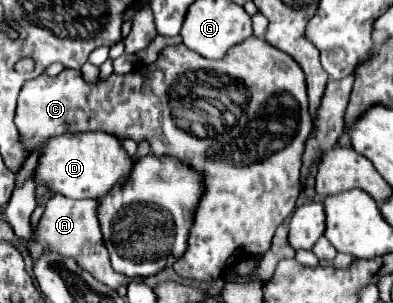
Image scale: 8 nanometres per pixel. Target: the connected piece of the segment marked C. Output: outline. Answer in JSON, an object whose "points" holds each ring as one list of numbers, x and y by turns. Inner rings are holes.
{"points":[[252,36,244,44,232,48,232,56,228,56,228,60,206,60,202,56,196,56,196,52,184,48,184,44,168,46,162,50,160,58,154,64,140,64,122,76,112,74,108,80,100,80,96,90,94,86,84,84,80,70,64,70,56,78,42,74,36,80,24,84,20,90,16,126,20,132,24,132,24,136,32,136,28,152,52,136,99,130,110,132,119,140,142,142,148,138,156,156,170,154,192,164,192,168,200,168,200,172,204,172,204,184,208,184,208,192,204,192,204,200,200,200,200,208,196,208,196,222,188,238,188,252,176,260,174,270,182,278,212,281,238,264,240,254,264,254,270,248,276,228,292,214,298,194,302,192,300,168,304,146,312,130,312,118,308,112,306,80,302,68,282,50],[202,98,216,98,216,102,220,102,220,98,230,98,230,102,224,100,226,108,220,108,222,112,214,116,214,110,208,110,214,102,194,102],[180,106,184,106,182,112,186,112,184,124,174,114,174,110],[200,126,206,132,194,134,192,130,198,130]]}

